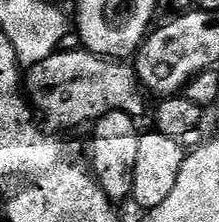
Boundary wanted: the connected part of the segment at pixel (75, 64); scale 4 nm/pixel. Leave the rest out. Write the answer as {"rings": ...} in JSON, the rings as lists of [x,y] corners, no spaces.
{"rings":[[[83,48],[68,49],[46,56],[42,64],[27,67],[22,82],[27,97],[34,100],[35,113],[44,117],[45,127],[53,126],[56,132],[72,130],[75,126],[87,127],[115,110],[126,112],[137,120],[143,119],[149,99],[131,65],[111,58],[99,58]]]}

